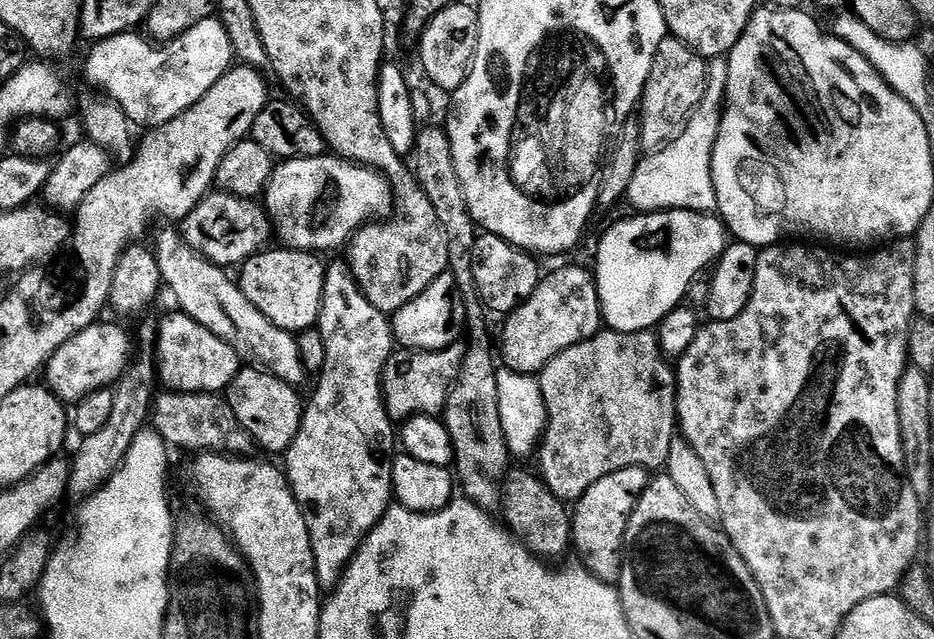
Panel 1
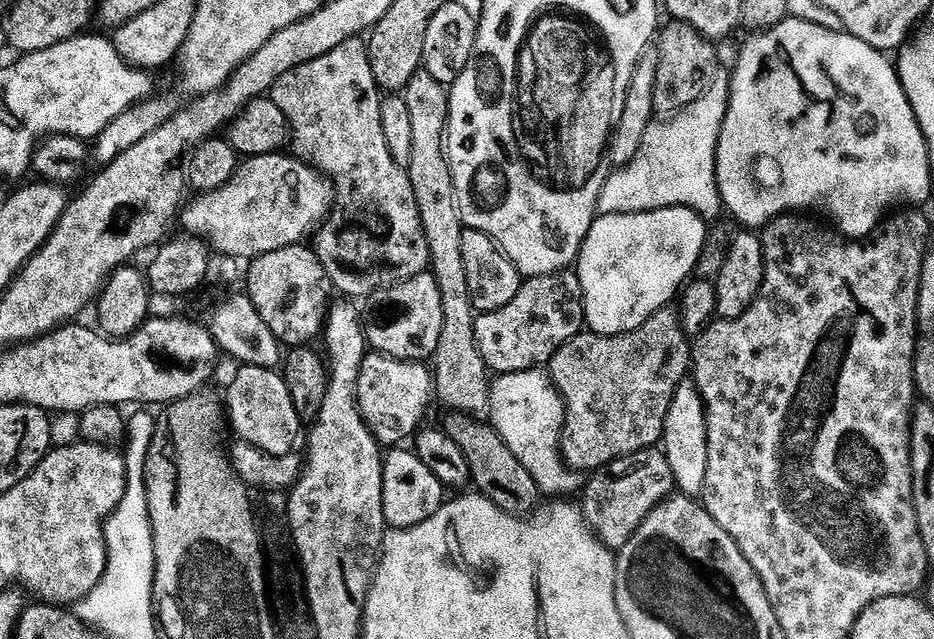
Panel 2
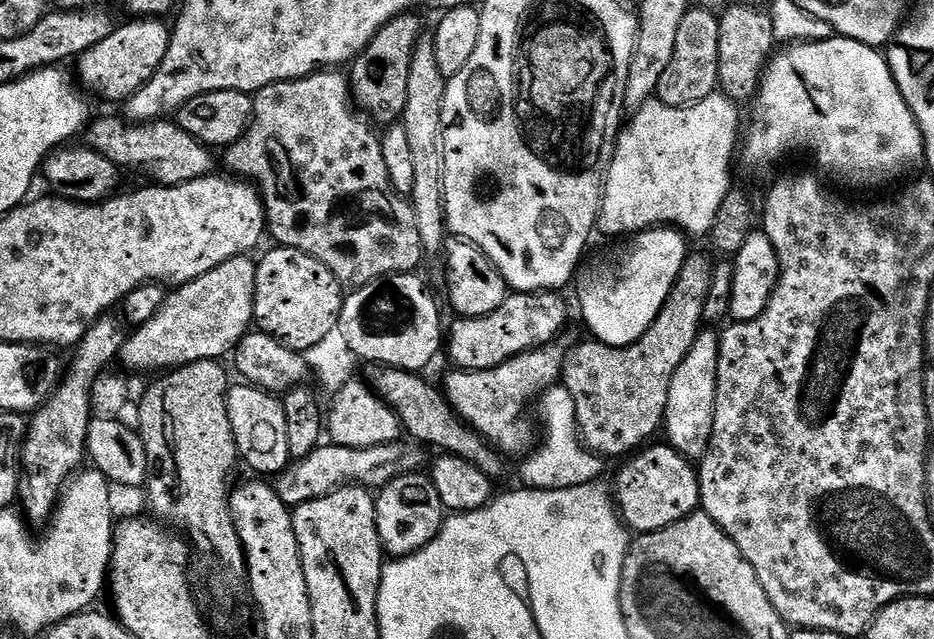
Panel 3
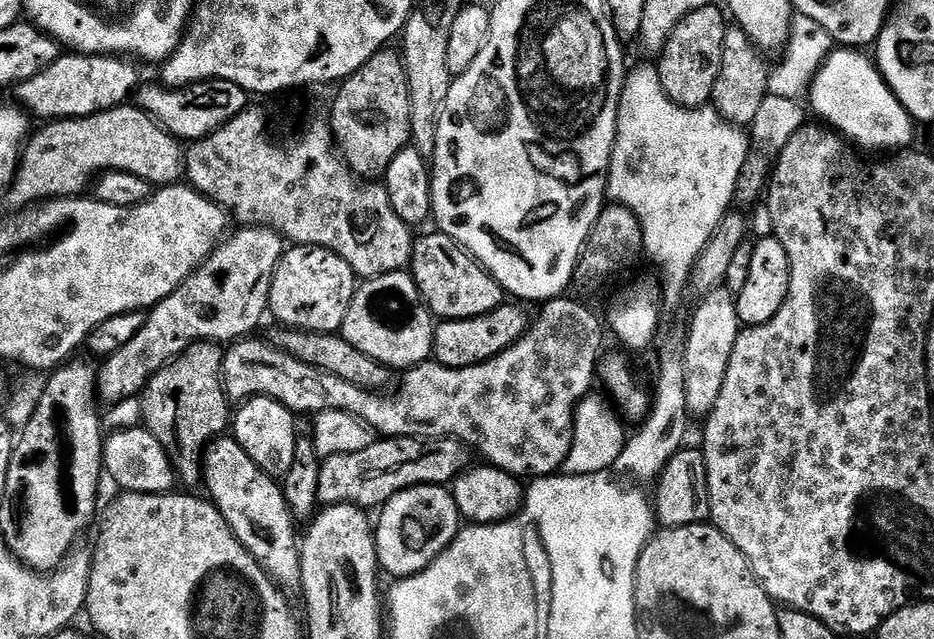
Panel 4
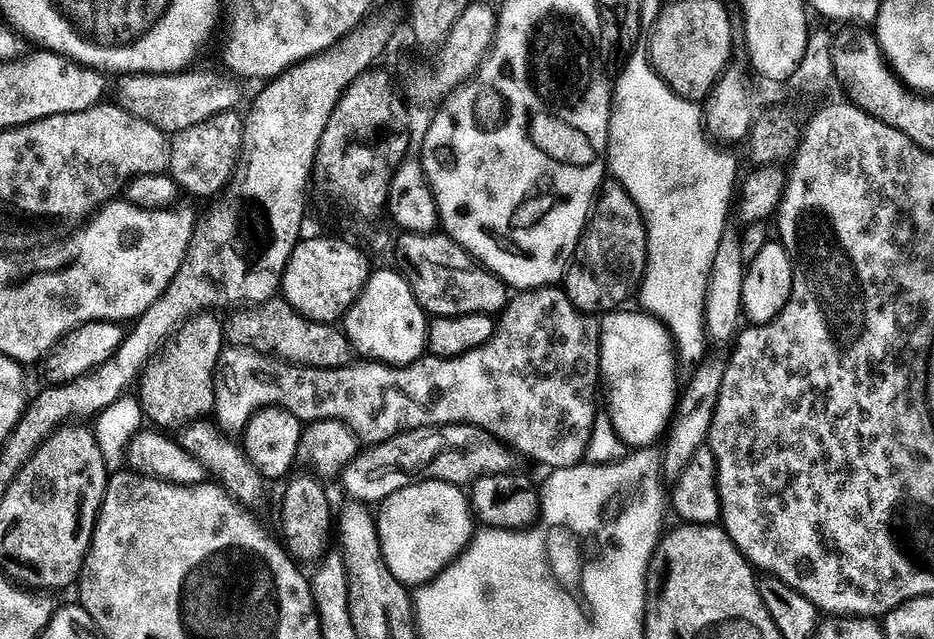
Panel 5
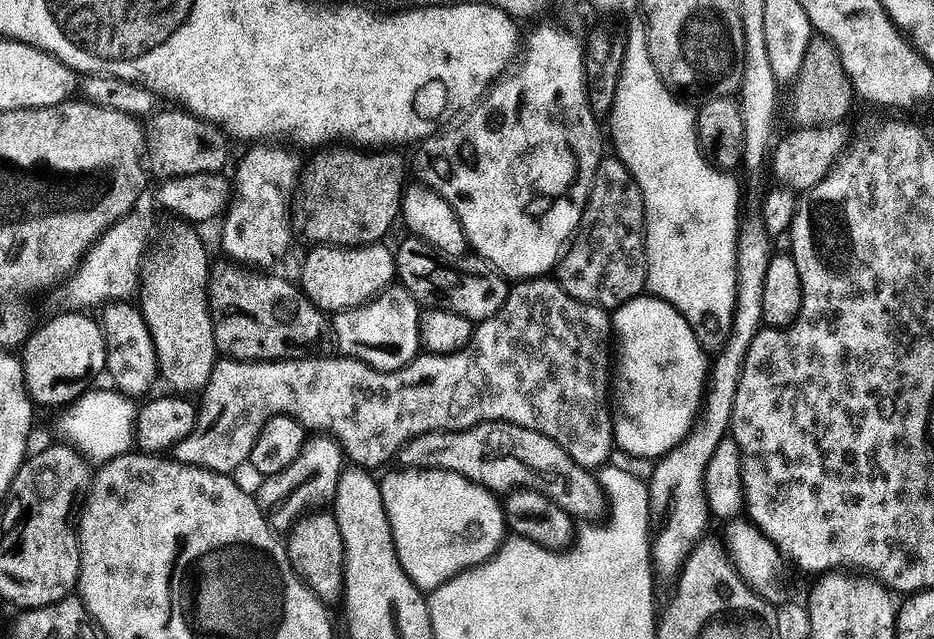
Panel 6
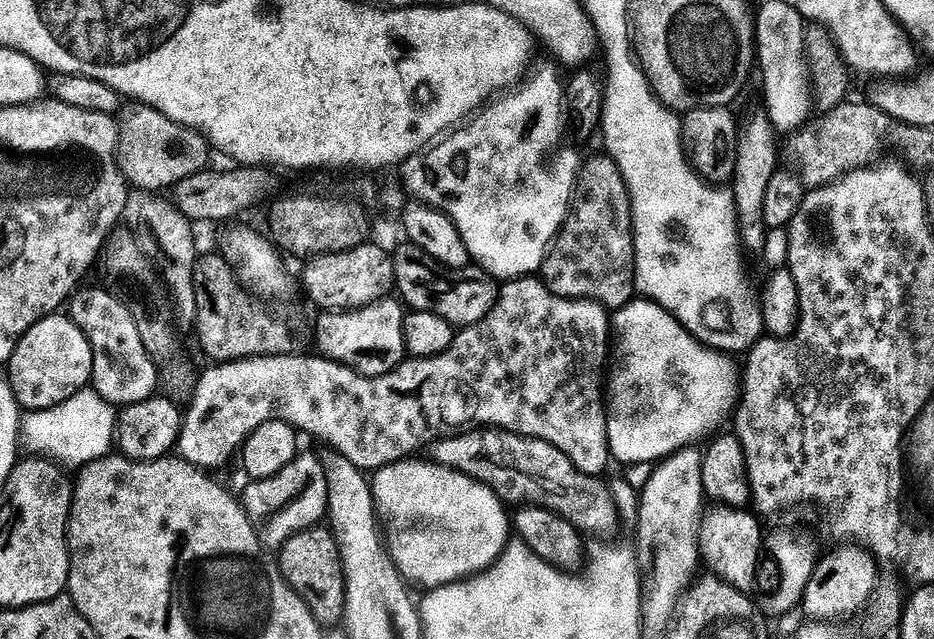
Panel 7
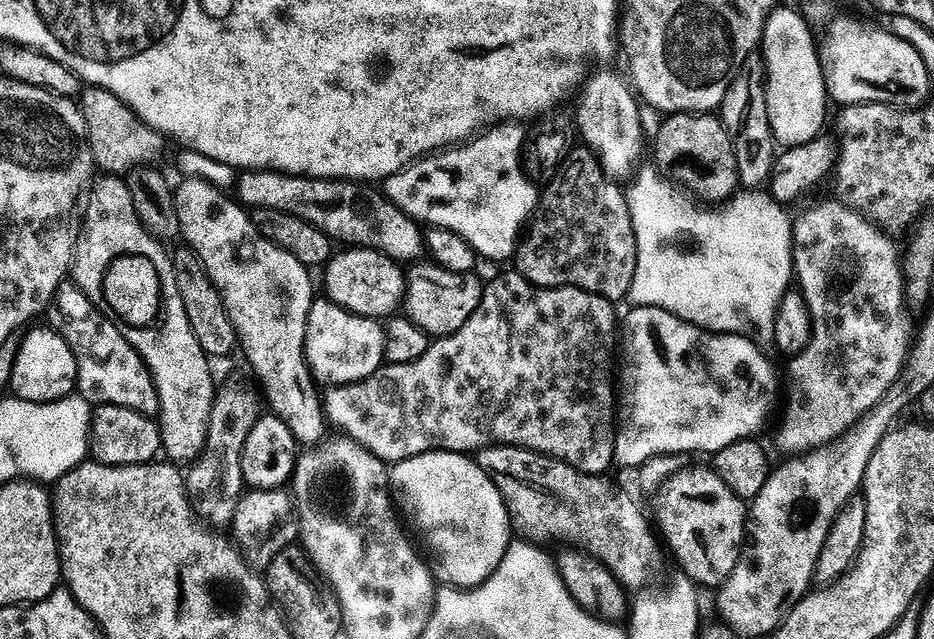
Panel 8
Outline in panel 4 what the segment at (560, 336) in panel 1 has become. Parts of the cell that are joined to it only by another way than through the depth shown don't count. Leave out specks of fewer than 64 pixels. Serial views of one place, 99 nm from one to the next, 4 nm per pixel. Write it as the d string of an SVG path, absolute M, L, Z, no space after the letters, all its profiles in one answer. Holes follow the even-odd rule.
M505 302L490 310L490 314L482 314L478 318L440 320L432 334L432 356L435 363L447 368L465 368L502 354L502 350L506 350L524 336L529 326L530 312L528 316L524 308L527 307L520 302Z

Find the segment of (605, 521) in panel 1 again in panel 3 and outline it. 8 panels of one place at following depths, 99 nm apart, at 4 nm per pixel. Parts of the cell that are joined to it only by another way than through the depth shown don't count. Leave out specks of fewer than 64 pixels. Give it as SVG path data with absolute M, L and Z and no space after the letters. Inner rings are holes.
M667 443L655 444L645 447L636 456L641 455L637 460L630 461L621 470L614 487L614 499L623 523L636 534L662 530L700 508L700 473L697 465Z

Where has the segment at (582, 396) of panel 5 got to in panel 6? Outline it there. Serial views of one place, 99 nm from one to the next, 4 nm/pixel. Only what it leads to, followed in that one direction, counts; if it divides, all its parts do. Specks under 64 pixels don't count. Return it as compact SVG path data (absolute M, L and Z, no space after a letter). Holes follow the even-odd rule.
M537 278L517 283L509 291L506 298L506 306L494 314L494 318L479 321L475 325L472 333L472 341L463 348L461 352L455 352L449 356L434 356L431 354L421 354L412 363L396 372L376 372L370 365L363 364L357 360L339 358L340 360L282 360L279 362L241 362L239 360L221 359L217 363L216 369L212 372L212 377L207 388L204 389L198 400L198 419L196 421L196 431L188 436L182 443L175 445L175 452L178 452L188 462L198 461L199 467L210 472L231 473L231 468L236 468L240 460L247 461L252 451L252 444L256 440L266 422L270 422L273 416L290 416L293 420L303 424L305 429L316 434L327 434L344 449L344 455L353 465L365 470L376 470L379 464L384 464L388 459L399 457L401 449L407 447L412 440L420 436L431 437L435 433L461 432L464 429L477 427L479 424L513 424L519 428L525 428L531 432L545 436L554 441L563 452L572 459L579 468L589 470L600 470L609 463L608 455L614 452L614 433L612 431L613 417L604 409L604 404L600 401L600 392L596 389L596 359L600 356L600 347L604 344L604 339L610 336L610 320L606 317L605 309L591 308L589 304L578 302L562 290L559 282L552 278Z

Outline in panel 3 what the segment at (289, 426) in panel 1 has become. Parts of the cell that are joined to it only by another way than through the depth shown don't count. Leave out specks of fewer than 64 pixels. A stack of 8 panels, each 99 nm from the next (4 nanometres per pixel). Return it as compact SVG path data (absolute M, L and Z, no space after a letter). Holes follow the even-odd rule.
M240 382L237 388L236 385L229 387L228 413L230 414L230 426L234 430L239 459L243 463L245 460L256 471L253 473L268 474L264 472L272 472L271 474L279 474L289 467L290 461L293 459L290 454L290 434L286 430L286 414L279 395L267 392L254 384Z

